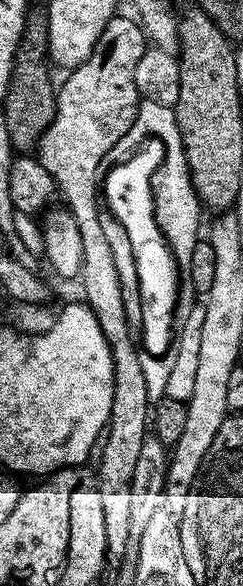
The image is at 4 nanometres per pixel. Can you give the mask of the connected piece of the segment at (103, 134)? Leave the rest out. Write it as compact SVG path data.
M113 17L99 36L93 54L81 66L68 71L69 79L59 86L57 93L57 114L53 123L46 128L39 143L39 157L43 168L51 172L54 187L65 197L64 205L73 214L83 242L82 268L80 281L85 281L84 301L93 309L103 334L107 336L107 344L113 353L113 399L111 400L111 416L108 427L103 435L101 463L95 466L98 477L99 496L103 499L103 520L105 521L105 556L110 567L120 567L125 560L127 540L131 532L131 480L135 477L135 464L139 461L139 451L143 449L147 437L145 425L151 422L151 399L147 392L147 376L143 376L143 364L139 364L139 346L135 334L128 326L127 314L124 311L123 292L119 280L119 268L115 268L115 256L111 254L111 244L107 244L107 236L103 236L103 224L99 224L99 204L97 192L99 183L97 173L101 171L101 161L131 128L137 119L137 110L142 104L142 97L135 84L135 68L139 68L139 56L147 49L146 33L136 17Z

